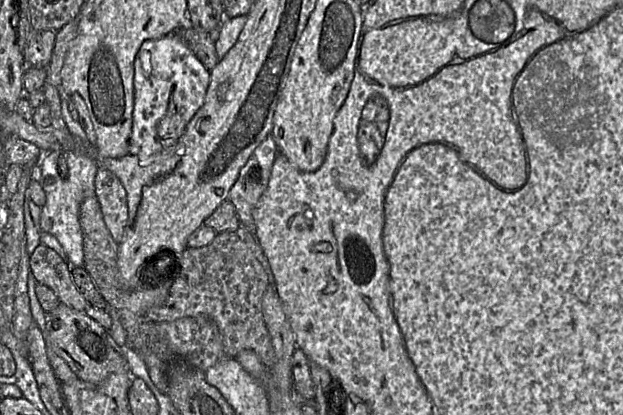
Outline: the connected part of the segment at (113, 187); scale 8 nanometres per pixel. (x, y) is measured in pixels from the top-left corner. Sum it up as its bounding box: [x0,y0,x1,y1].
[95,166,128,243]

